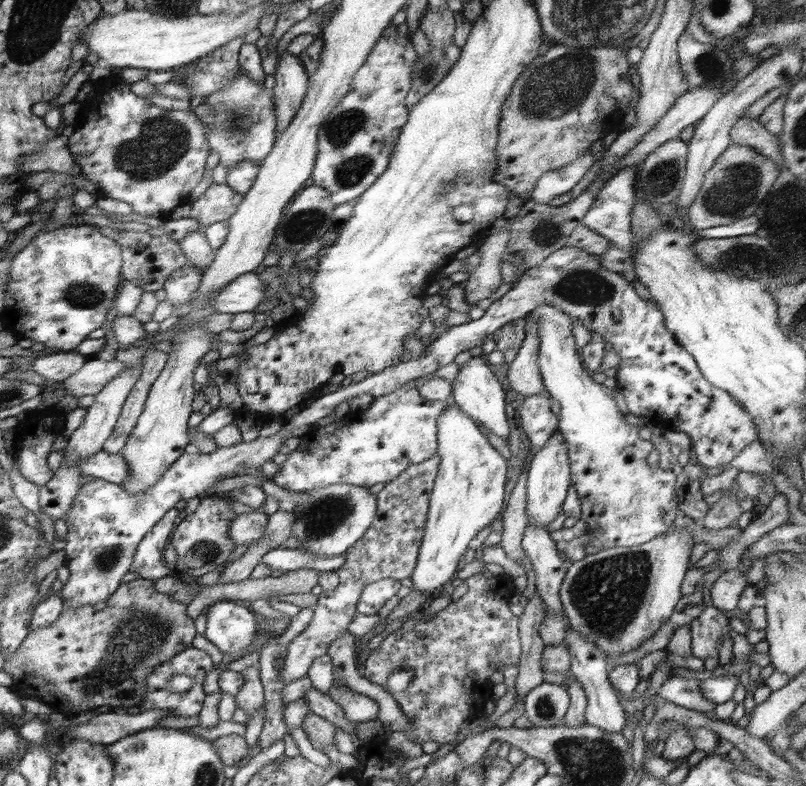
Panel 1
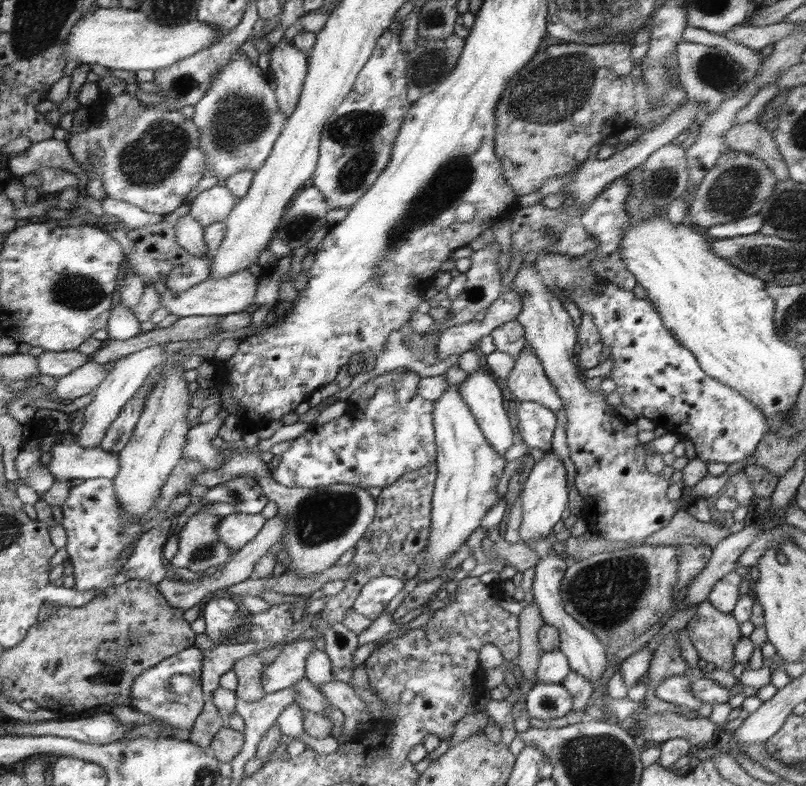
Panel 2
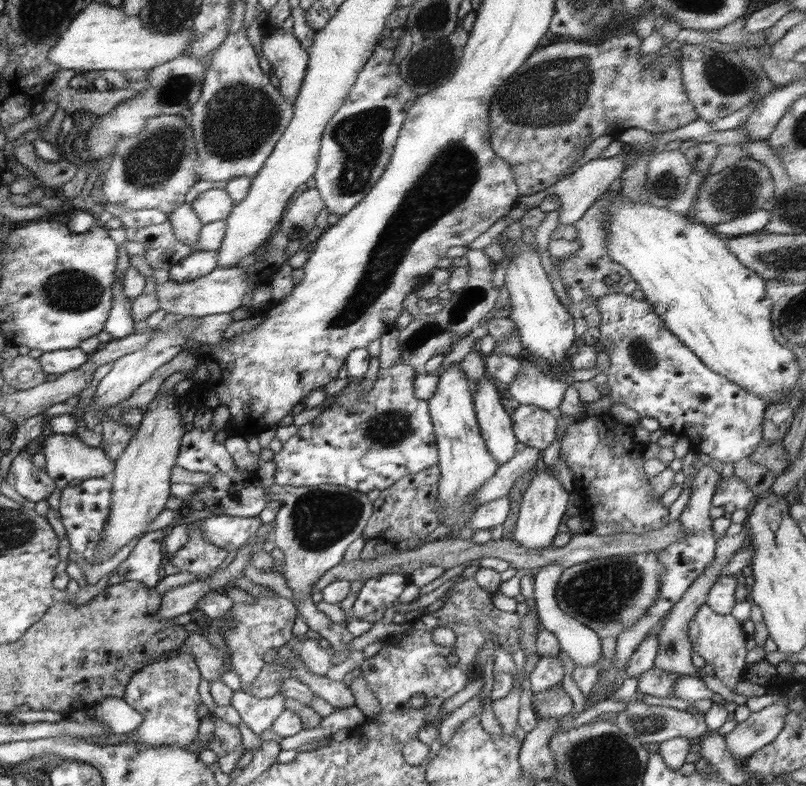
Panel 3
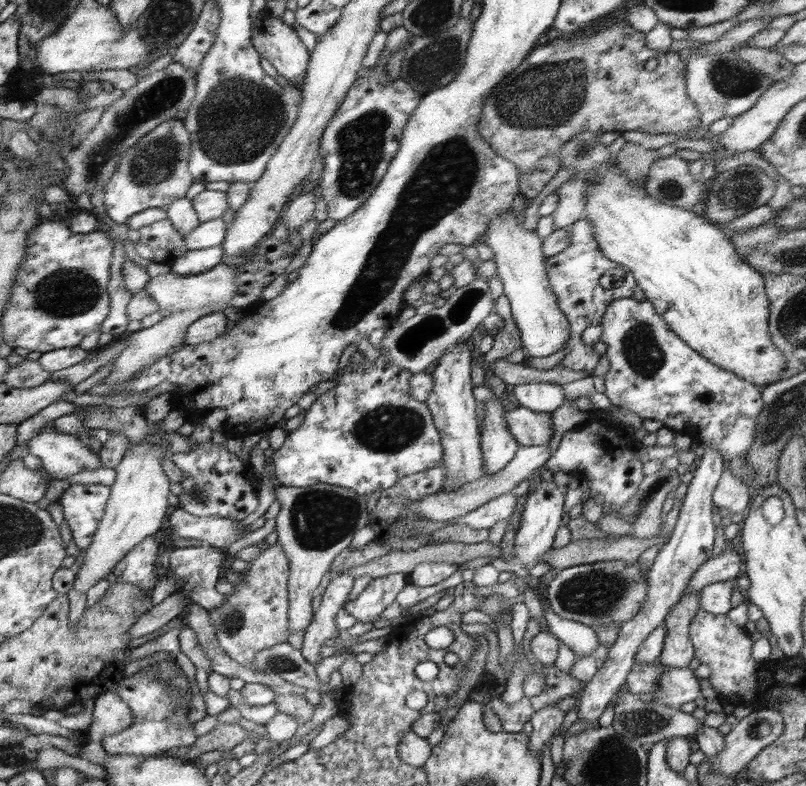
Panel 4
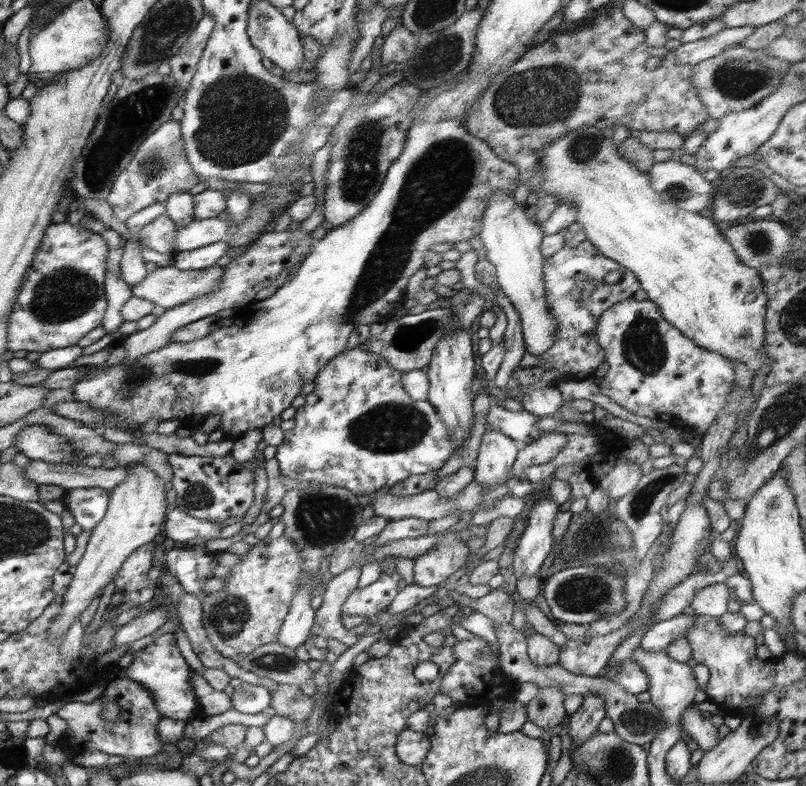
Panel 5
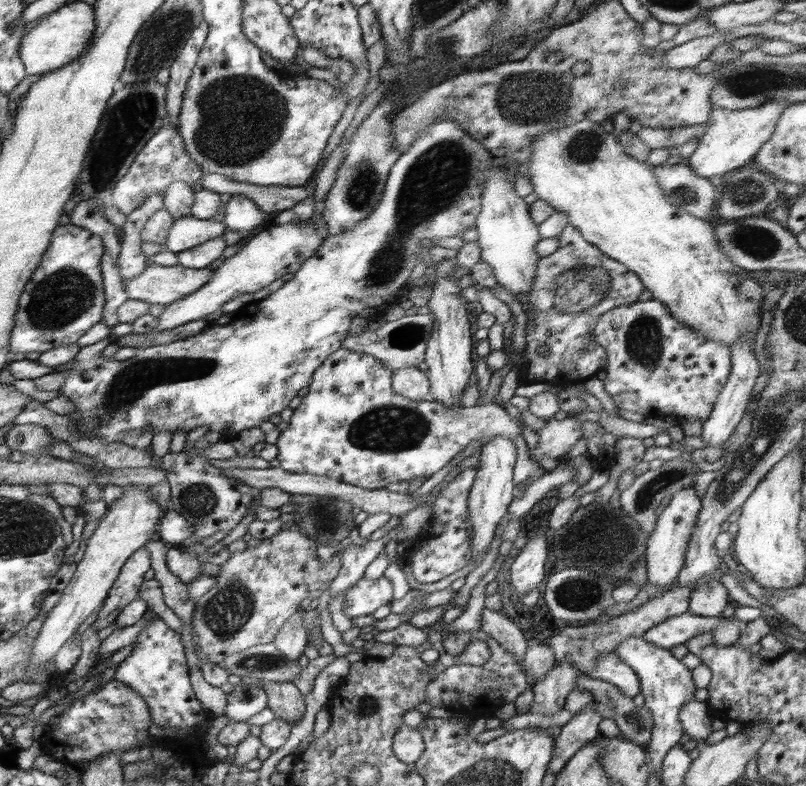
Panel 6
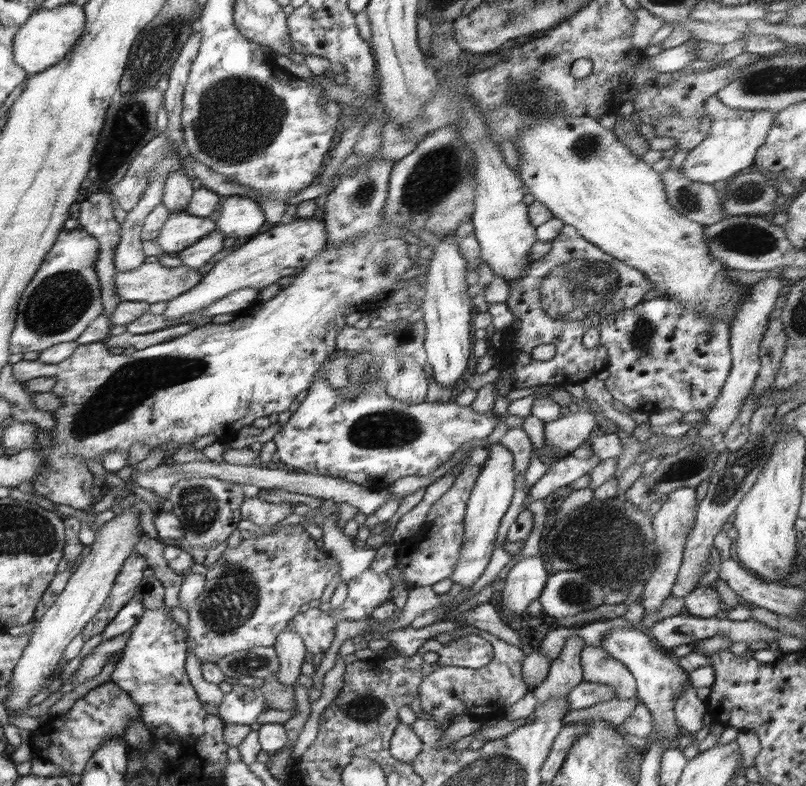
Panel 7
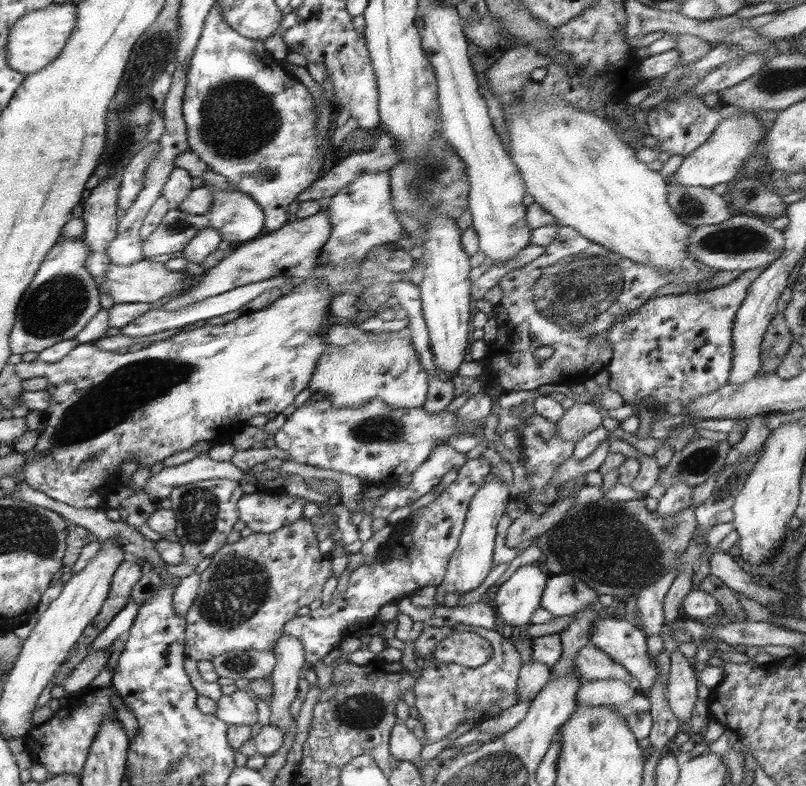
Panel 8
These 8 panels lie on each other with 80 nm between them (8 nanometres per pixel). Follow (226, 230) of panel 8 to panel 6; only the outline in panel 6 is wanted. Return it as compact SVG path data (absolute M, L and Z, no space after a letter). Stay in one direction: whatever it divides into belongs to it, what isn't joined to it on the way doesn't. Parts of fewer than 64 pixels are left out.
M232 195L225 205L222 222L232 230L254 230L269 218L269 214L258 208L250 198L243 195Z

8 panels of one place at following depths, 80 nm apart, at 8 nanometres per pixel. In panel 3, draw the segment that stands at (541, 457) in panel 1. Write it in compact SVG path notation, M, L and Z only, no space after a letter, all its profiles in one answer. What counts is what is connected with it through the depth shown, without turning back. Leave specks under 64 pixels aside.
M552 470L538 471L532 482L522 494L516 532L513 540L528 549L544 549L553 546L554 538L559 534L559 526L564 520L565 512L570 504L571 494L554 477Z

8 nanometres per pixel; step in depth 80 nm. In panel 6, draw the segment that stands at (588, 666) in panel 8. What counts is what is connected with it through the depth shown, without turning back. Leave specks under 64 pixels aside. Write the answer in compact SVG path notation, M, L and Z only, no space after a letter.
M616 653L601 654L597 665L587 674L594 680L615 684L625 695L634 698L640 693L640 680L630 665Z

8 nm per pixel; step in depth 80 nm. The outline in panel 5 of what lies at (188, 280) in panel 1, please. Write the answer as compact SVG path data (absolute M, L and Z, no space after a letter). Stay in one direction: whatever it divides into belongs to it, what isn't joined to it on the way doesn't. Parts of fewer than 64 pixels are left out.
M218 241L196 250L180 251L174 256L173 266L178 270L202 270L216 265L216 262L227 254L229 243Z

